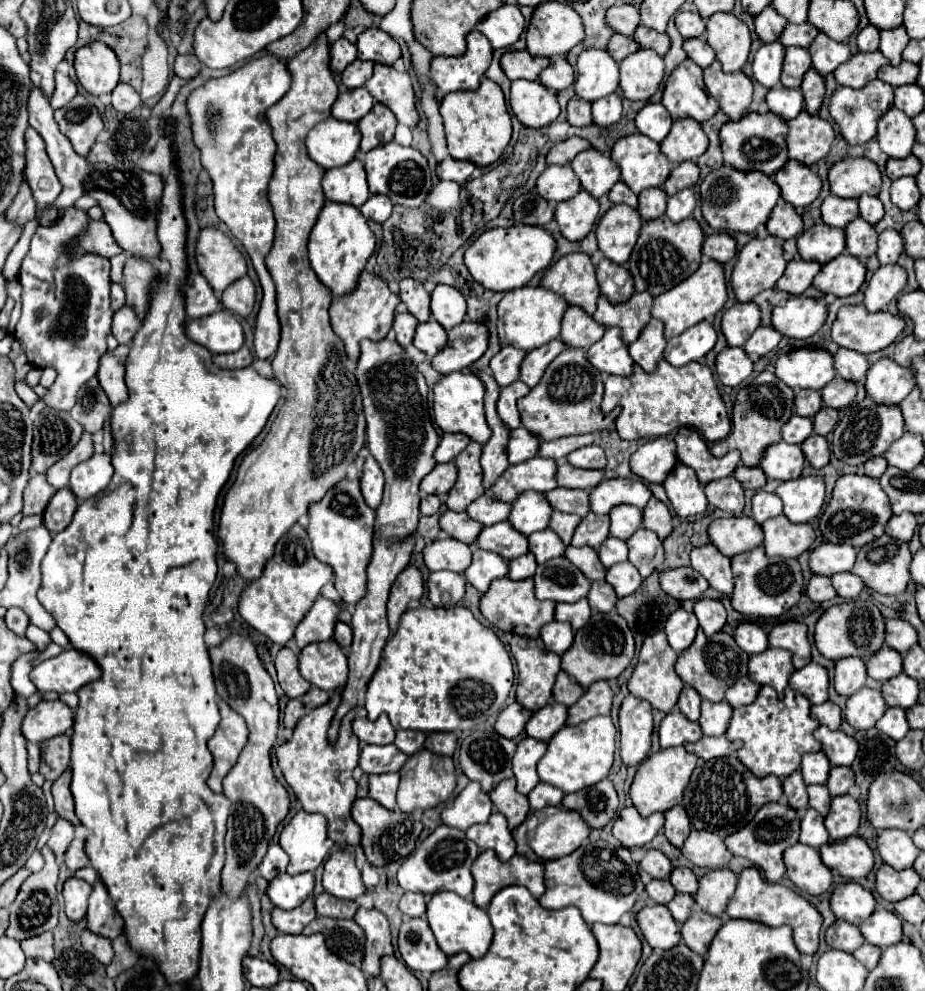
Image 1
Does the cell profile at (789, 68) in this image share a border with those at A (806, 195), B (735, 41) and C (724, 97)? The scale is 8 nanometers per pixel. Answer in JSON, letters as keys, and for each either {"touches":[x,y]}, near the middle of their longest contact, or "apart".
{"A":"apart","B":"apart","C":"apart"}

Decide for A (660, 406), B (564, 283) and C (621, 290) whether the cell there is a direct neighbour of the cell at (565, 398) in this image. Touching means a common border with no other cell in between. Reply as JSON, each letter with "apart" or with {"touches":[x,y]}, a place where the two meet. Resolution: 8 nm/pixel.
{"A":{"touches":[613,407]},"B":"apart","C":"apart"}

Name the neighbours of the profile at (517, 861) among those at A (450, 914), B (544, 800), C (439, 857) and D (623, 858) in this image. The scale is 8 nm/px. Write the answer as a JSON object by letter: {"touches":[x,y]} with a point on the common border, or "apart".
{"A":{"touches":[477,905]},"B":"apart","C":{"touches":[472,874]},"D":{"touches":[544,881]}}

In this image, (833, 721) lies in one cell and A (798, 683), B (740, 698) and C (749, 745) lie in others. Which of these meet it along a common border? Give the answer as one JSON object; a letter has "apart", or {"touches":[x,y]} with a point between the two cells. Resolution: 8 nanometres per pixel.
{"A":{"touches":[819,703]},"B":"apart","C":{"touches":[813,717]}}

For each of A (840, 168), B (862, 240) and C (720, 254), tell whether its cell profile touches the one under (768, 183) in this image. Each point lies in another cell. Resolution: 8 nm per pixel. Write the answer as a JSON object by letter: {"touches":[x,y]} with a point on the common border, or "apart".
{"A":"apart","B":"apart","C":{"touches":[723,231]}}

